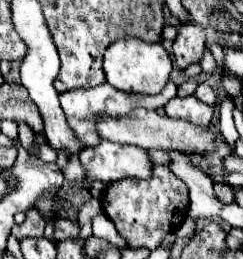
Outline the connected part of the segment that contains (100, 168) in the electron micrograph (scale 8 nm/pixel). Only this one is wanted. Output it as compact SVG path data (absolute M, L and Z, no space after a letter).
M100 141L100 145L96 147L82 149L80 163L86 171L86 177L78 185L84 191L88 191L94 181L108 185L124 177L148 179L152 173L152 165L144 149L136 145L118 145L110 141Z

